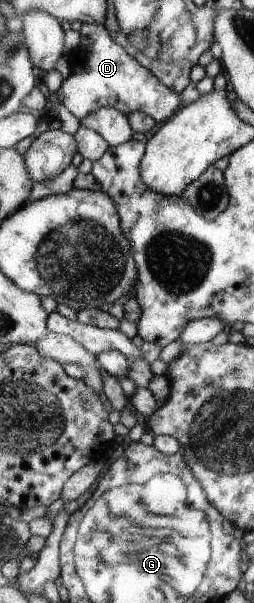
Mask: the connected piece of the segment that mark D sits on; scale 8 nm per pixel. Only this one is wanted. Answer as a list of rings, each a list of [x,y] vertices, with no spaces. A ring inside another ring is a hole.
[[[83,24],[79,33],[81,42],[76,54],[82,64],[71,67],[71,74],[62,79],[53,90],[59,101],[80,122],[100,108],[114,108],[125,116],[139,111],[153,116],[159,122],[166,121],[176,111],[180,94],[166,87],[150,70],[144,68],[122,46],[114,42],[106,26]]]

